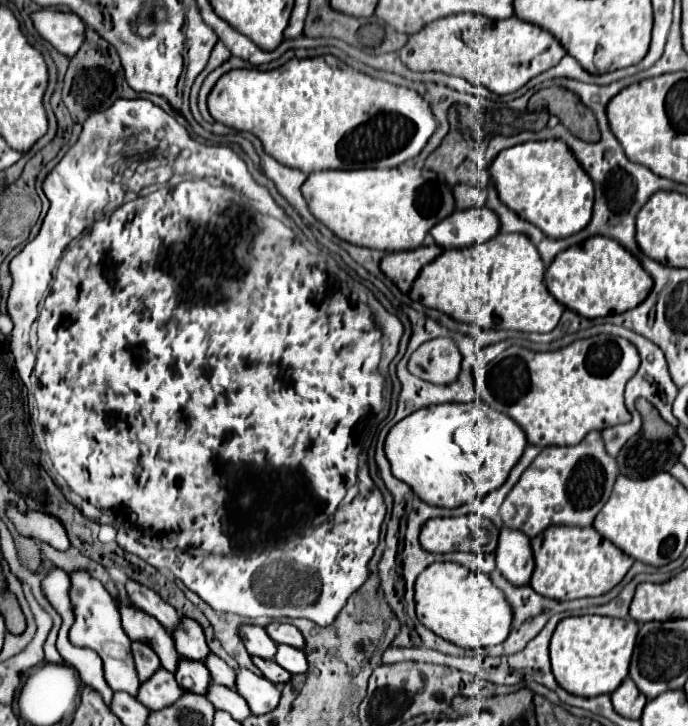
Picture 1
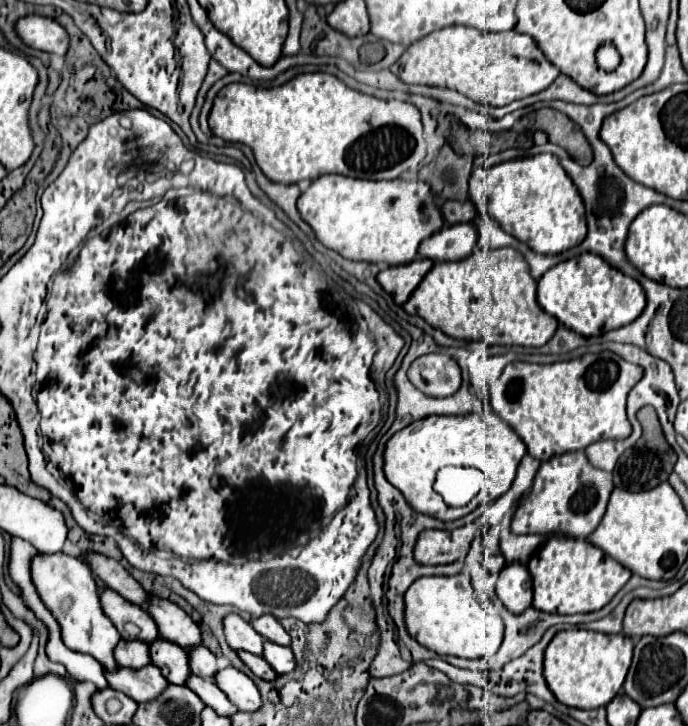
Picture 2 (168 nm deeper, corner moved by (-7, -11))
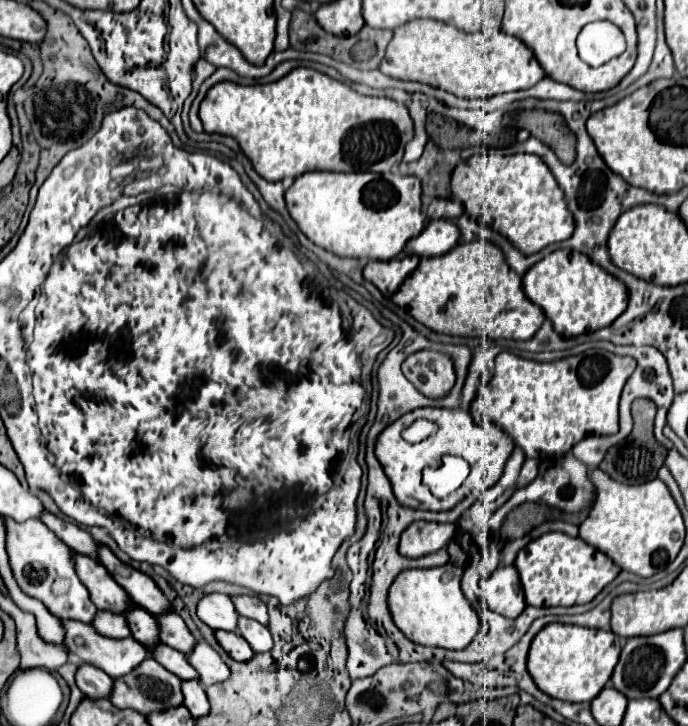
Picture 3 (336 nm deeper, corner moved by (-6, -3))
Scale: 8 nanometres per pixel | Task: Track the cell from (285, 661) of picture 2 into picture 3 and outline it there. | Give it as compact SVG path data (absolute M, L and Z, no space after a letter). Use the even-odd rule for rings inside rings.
M240 616L236 632L252 646L254 652L268 652L272 648L272 636L268 628L256 620Z

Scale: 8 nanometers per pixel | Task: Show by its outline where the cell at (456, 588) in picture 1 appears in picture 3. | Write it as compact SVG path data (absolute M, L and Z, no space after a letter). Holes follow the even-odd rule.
M452 562L438 568L402 570L388 590L388 608L398 630L402 630L414 644L438 646L446 650L466 648L480 630L480 618L464 598L460 578L462 568Z

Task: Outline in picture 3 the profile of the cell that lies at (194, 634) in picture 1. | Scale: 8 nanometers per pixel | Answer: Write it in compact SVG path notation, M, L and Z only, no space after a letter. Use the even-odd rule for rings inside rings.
M98 544L98 562L110 572L110 576L124 588L132 602L146 608L152 616L158 612L168 612L172 606L162 594L162 590L154 584L150 576L144 572L120 562L106 544Z

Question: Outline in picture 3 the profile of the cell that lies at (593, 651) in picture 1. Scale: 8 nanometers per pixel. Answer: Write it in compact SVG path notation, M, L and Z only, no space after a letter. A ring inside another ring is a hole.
M548 624L532 640L526 668L534 678L534 684L552 698L566 702L590 702L604 684L610 680L610 672L618 662L620 638L610 630L592 630L570 624Z

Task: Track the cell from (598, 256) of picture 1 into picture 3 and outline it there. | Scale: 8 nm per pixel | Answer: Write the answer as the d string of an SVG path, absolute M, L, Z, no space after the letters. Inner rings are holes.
M568 248L556 250L536 262L522 276L522 288L526 298L540 306L554 330L564 336L580 336L612 324L626 310L626 288L614 276L602 272L582 252L570 252Z

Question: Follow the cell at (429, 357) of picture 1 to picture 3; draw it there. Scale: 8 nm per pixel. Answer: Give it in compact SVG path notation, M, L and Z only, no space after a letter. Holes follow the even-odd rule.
M422 350L408 356L402 364L404 376L418 392L428 398L444 398L456 380L452 360L446 354Z

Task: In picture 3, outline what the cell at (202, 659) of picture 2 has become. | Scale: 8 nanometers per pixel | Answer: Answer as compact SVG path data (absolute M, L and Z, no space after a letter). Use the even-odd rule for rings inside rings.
M174 610L158 614L156 622L158 622L158 630L160 630L158 636L164 644L168 644L168 646L172 646L184 654L188 654L190 648L194 648L194 644L196 644L194 636L190 634L184 620Z

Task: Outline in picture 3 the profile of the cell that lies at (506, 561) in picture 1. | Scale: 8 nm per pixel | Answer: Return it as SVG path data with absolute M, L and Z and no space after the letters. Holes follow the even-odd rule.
M514 566L496 568L484 582L482 604L486 610L516 618L526 608L522 600L522 584L518 584L518 572Z

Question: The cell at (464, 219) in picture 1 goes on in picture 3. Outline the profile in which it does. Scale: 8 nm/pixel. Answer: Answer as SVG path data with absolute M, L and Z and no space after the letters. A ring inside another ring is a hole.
M430 220L424 230L406 244L406 254L442 256L460 240L460 230L452 220Z

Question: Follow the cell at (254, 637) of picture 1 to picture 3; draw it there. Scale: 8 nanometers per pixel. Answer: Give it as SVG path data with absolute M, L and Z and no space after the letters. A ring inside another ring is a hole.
M206 594L196 606L198 618L208 624L212 630L234 630L238 612L226 594Z

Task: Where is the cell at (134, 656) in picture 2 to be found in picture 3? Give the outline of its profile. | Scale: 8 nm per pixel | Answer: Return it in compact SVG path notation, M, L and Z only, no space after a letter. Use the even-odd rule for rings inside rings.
M100 610L98 616L94 618L94 624L92 624L92 626L94 626L102 636L108 636L108 638L128 638L128 636L130 636L126 618L124 618L124 616L118 616L118 614L114 614L114 612Z

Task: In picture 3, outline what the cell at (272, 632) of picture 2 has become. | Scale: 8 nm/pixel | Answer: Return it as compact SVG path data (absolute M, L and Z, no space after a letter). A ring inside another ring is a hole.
M232 596L232 602L234 602L234 608L238 608L240 616L266 624L266 620L268 620L266 606L260 602L258 596Z

